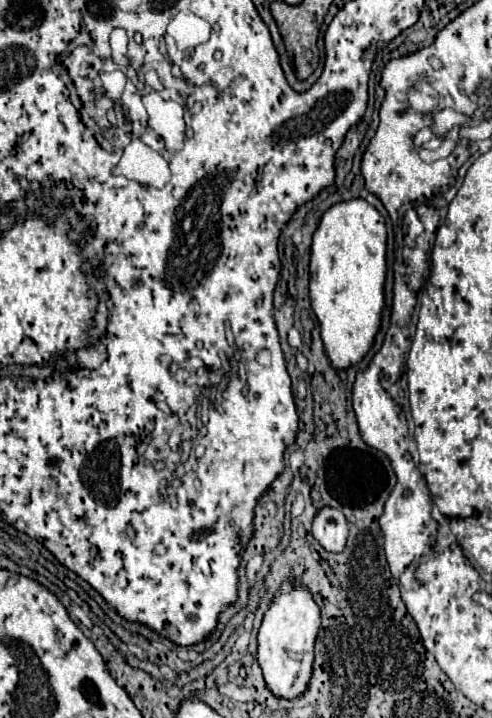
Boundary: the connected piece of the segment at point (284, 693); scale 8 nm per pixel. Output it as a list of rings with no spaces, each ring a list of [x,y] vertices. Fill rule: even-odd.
[[[293,584],[289,592],[277,592],[259,628],[259,664],[267,688],[281,698],[297,698],[305,692],[313,668],[313,644],[321,626],[321,614],[313,594],[303,584]]]

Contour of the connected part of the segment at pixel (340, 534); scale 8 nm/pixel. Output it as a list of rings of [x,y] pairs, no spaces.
[[[321,508],[313,518],[313,536],[329,552],[341,552],[349,536],[347,518],[337,508]]]

